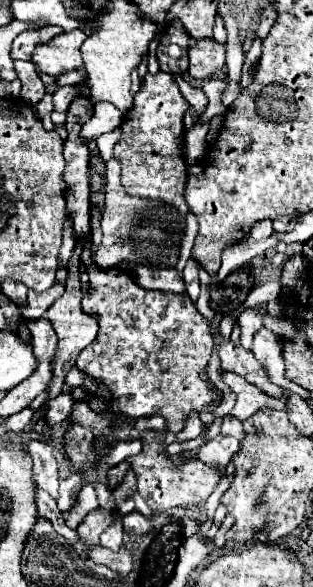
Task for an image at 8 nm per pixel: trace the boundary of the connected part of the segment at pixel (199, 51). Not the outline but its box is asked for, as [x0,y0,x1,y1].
[189,37,225,79]

